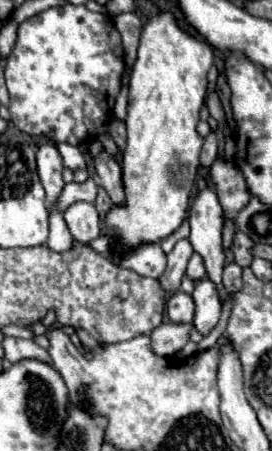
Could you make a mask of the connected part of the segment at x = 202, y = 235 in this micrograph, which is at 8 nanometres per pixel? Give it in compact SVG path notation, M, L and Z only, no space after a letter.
M203 188L193 196L189 206L191 224L191 244L197 254L203 256L207 276L217 284L221 298L227 298L225 286L221 282L225 252L221 252L221 204L217 204L217 194L211 188Z

